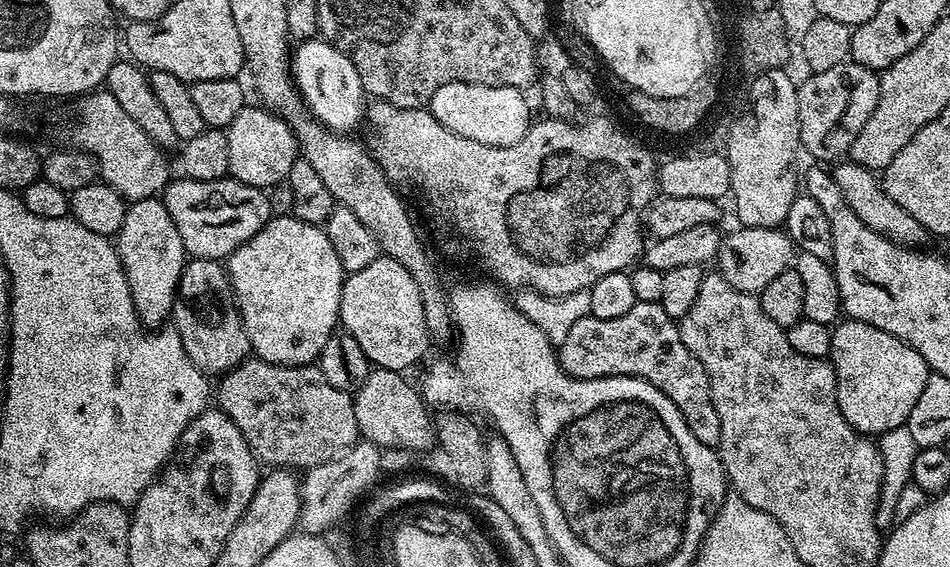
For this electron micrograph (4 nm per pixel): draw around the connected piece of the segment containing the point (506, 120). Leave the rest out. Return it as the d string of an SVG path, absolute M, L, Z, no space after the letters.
M446 82L446 86L438 86L434 90L434 98L426 106L428 111L446 126L446 130L454 130L454 134L462 134L462 138L474 138L474 142L486 142L486 146L514 146L528 133L534 123L534 115L528 109L528 100L523 91L510 86L478 86L470 82Z

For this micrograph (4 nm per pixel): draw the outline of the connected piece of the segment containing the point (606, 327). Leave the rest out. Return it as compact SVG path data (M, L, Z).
M638 302L628 313L622 314L622 318L603 320L590 314L583 316L574 322L570 334L566 334L566 342L558 345L558 355L562 370L576 380L633 376L650 382L650 386L658 386L658 390L662 390L662 394L666 394L666 398L678 406L698 442L711 448L719 445L722 422L718 422L718 410L714 406L706 370L702 362L698 362L698 358L686 350L677 321L670 319L660 303Z

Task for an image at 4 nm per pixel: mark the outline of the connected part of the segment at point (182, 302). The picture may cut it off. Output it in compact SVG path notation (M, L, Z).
M192 258L185 263L184 273L180 276L180 286L176 289L176 303L172 305L170 320L176 333L182 338L182 346L186 346L186 354L190 354L190 362L194 362L194 366L198 366L198 370L202 370L209 378L223 376L253 355L252 343L240 316L240 306L236 303L236 293L232 291L232 284L221 261Z

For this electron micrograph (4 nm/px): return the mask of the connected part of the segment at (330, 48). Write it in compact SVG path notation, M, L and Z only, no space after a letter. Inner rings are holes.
M323 38L297 43L292 56L292 78L305 109L331 132L352 134L366 116L366 93L354 62ZM297 47L297 48L296 48Z

